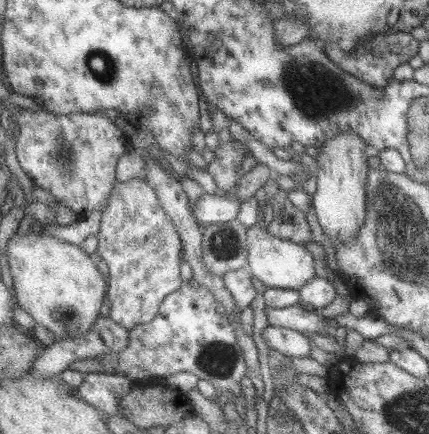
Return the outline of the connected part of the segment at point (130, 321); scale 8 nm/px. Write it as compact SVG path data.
M145 177L114 183L100 216L95 252L109 269L105 291L110 300L108 318L127 330L152 321L165 295L182 283L178 273L181 241Z

